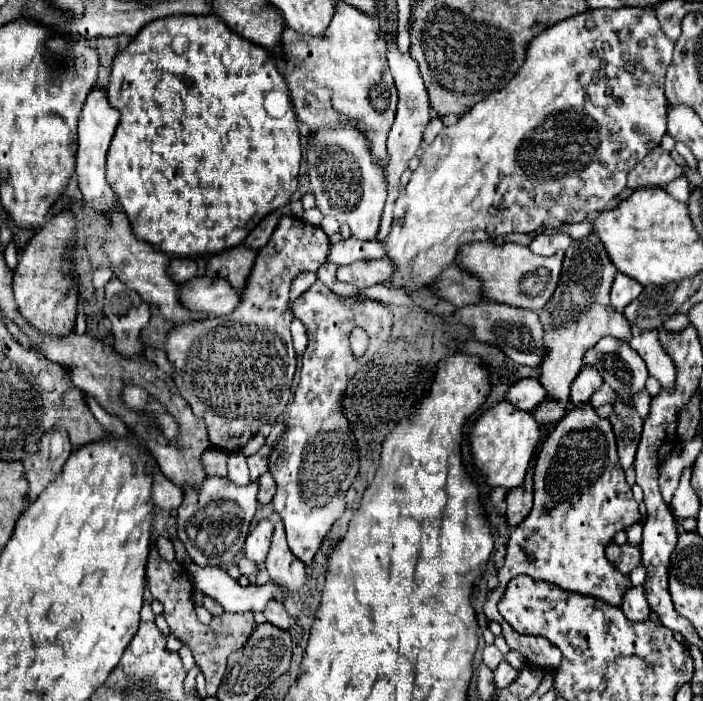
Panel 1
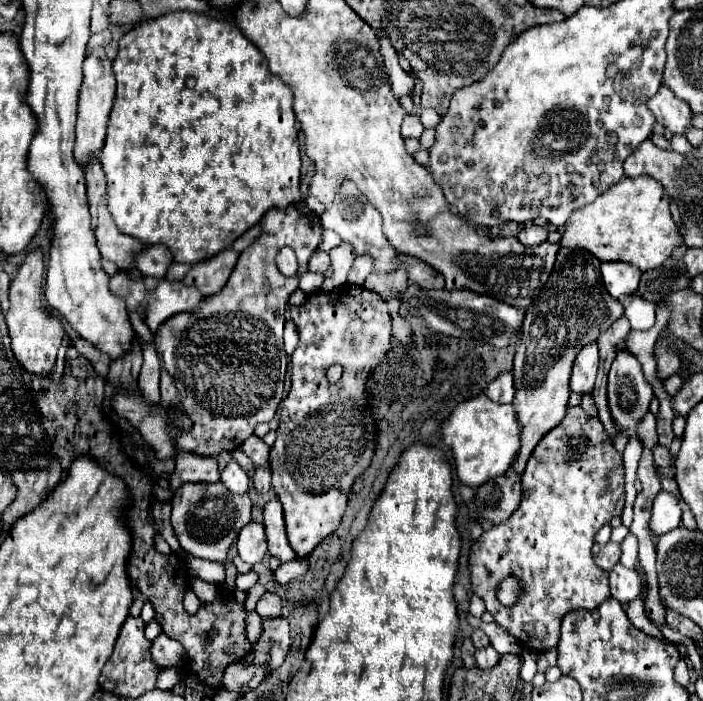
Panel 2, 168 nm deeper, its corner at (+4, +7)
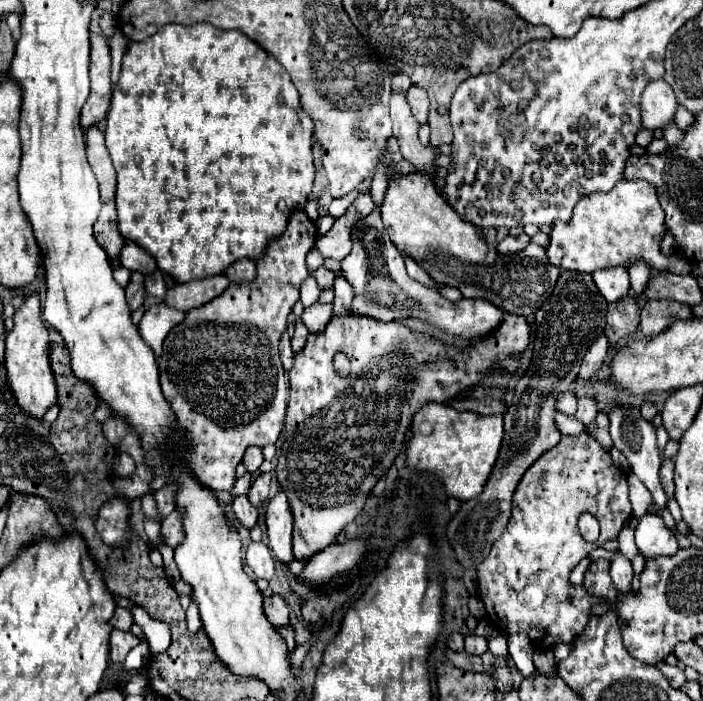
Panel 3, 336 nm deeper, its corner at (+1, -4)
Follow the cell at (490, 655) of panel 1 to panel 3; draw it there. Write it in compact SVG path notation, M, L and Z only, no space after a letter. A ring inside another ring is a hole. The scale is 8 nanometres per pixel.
M467 635L465 637L465 651L473 653L473 655L483 655L487 651L487 639L479 637L479 635Z

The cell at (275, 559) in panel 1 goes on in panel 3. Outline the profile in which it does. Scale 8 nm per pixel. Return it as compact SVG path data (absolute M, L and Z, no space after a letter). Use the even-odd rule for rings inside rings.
M279 491L273 499L269 499L265 509L265 525L267 525L267 537L269 537L269 547L273 555L281 563L291 563L295 559L291 551L293 517L283 491Z

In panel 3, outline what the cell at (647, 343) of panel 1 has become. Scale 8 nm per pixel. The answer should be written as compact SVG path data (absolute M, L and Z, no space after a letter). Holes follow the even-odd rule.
M641 261L631 263L631 267L627 269L629 277L631 277L631 291L635 297L643 297L641 293L647 289L649 285L649 267Z

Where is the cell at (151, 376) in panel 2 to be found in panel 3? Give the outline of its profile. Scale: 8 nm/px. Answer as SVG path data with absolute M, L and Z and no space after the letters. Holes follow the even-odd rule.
M165 303L153 305L149 311L145 311L141 323L139 323L139 333L143 337L143 341L153 349L155 357L161 355L161 345L165 335L179 325L185 319L187 313L177 311L173 307L167 307Z

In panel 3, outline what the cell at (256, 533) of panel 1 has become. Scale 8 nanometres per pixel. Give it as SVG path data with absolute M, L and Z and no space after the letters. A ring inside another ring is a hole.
M251 543L245 551L245 563L253 569L253 573L257 577L263 577L263 579L271 579L273 573L275 573L275 561L273 561L273 555L271 551L267 549L265 543Z

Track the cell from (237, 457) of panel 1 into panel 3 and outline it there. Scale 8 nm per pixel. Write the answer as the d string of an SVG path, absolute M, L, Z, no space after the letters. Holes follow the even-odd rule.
M237 495L237 497L233 497L231 507L233 507L233 511L235 511L235 515L237 515L237 519L241 521L243 527L251 529L251 527L257 523L259 513L257 513L257 509L249 503L247 495Z

